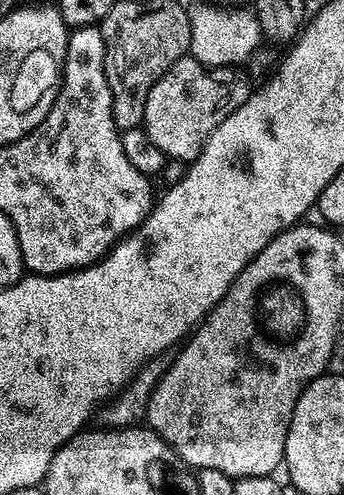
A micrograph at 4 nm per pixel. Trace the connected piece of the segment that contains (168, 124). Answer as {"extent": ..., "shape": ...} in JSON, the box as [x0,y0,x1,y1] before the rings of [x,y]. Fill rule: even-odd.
{"extent":[142,55,253,163],"shape":[[[191,55],[179,57],[170,71],[150,87],[150,95],[146,95],[142,128],[150,143],[160,149],[165,158],[187,163],[195,161],[222,119],[242,107],[252,93],[253,86],[248,85],[247,75],[240,71],[236,67],[209,67]]]}

